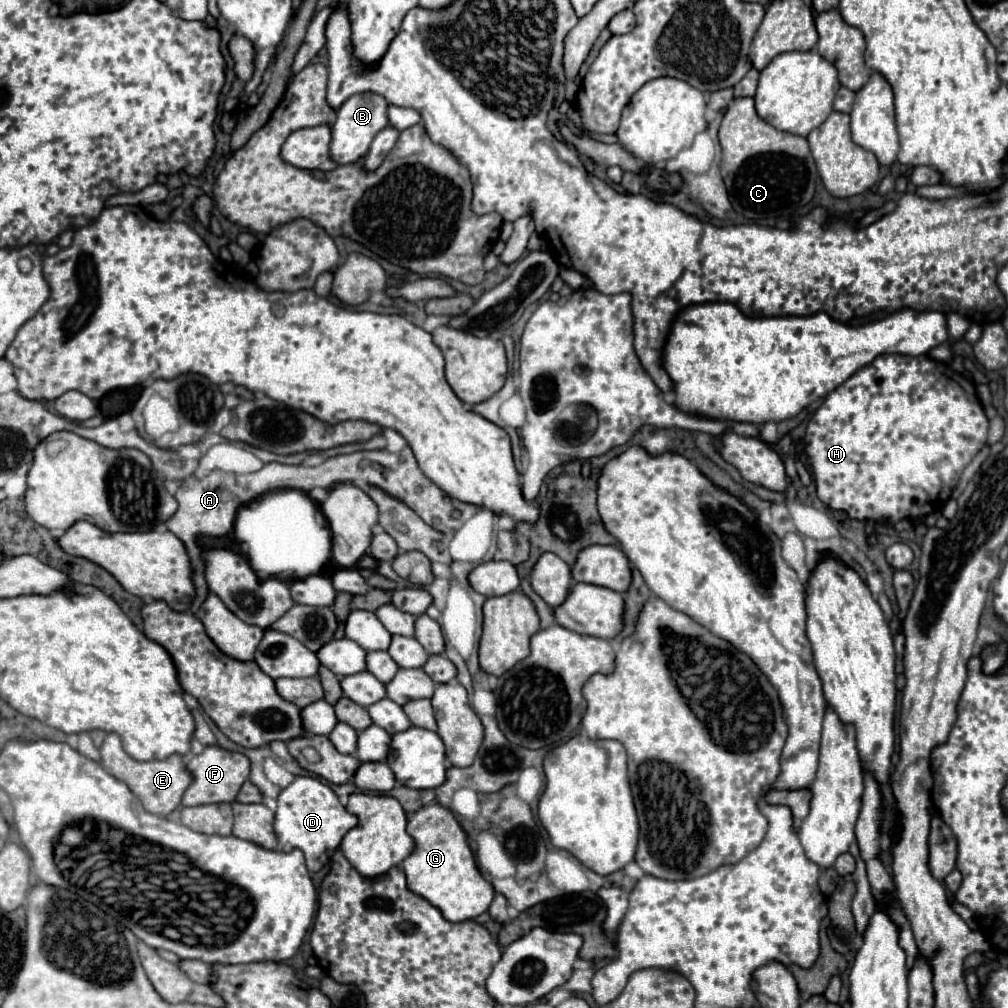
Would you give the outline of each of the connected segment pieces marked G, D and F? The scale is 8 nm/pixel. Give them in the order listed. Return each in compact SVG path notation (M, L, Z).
M441 804L423 806L407 822L407 834L415 840L415 850L403 860L401 868L407 876L407 886L411 892L439 908L443 918L449 922L473 920L489 908L495 890L483 880L467 844L467 836L449 808Z
M295 776L295 780L277 796L273 826L275 826L275 834L281 844L281 850L299 848L305 854L309 872L317 872L329 862L329 858L341 844L343 836L353 826L357 826L357 816L349 814L341 806L337 794L321 780L311 776Z
M209 746L203 750L203 754L193 756L185 764L187 772L191 774L193 782L183 794L181 804L183 806L201 806L201 804L213 804L213 802L233 802L243 782L249 778L249 760L239 752L227 752L219 746Z

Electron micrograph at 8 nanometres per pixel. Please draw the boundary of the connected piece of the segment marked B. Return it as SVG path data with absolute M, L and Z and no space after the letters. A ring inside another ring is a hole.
M369 92L351 96L337 110L337 118L335 118L333 126L331 126L329 156L339 166L355 164L357 160L361 160L367 154L367 150L369 150L375 134L381 132L387 124L389 124L389 120L387 120L387 102L385 102L385 98L381 98L379 94L369 94Z

